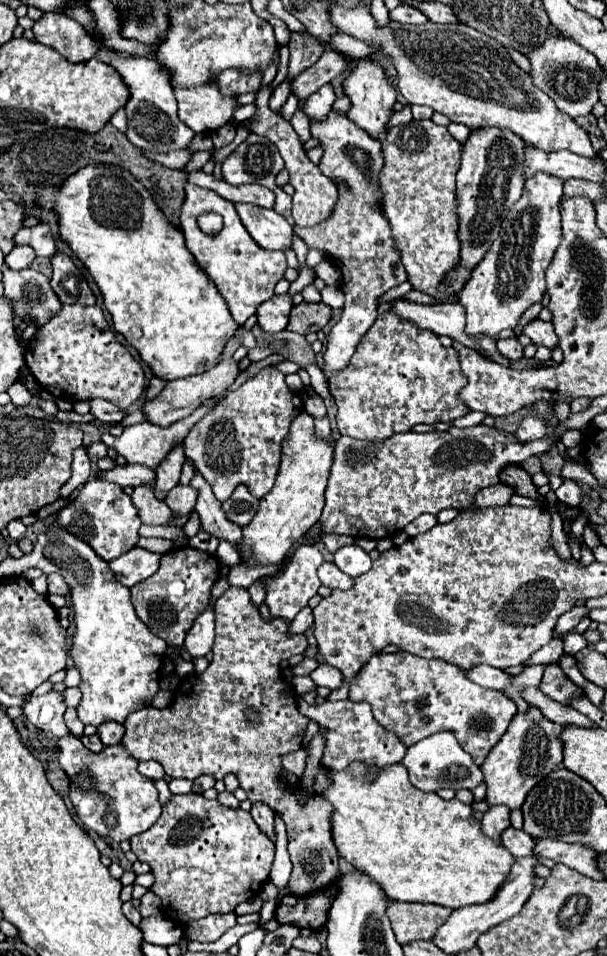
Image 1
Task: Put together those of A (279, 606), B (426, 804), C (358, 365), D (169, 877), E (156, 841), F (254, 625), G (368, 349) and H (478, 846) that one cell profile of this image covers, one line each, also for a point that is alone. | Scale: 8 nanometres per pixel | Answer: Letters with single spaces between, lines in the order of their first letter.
A
B H
C G
D E
F

